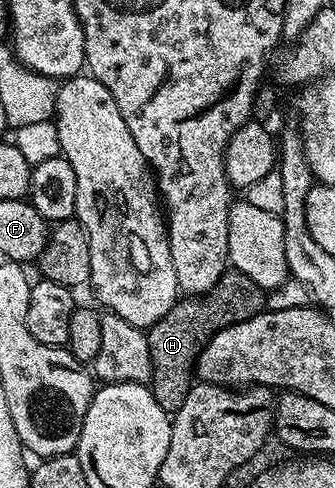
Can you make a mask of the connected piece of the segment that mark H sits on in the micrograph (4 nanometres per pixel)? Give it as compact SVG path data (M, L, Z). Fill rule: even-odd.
M225 270L222 278L218 278L216 285L205 296L177 299L176 305L146 332L152 363L150 387L154 398L158 398L158 406L169 414L175 414L194 383L196 359L207 346L209 338L224 328L254 318L265 308L265 289L250 282L246 274L235 270Z

